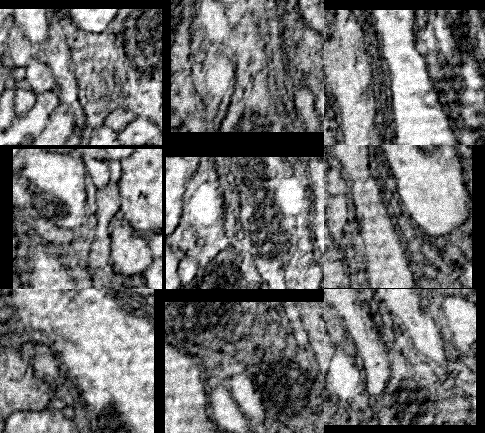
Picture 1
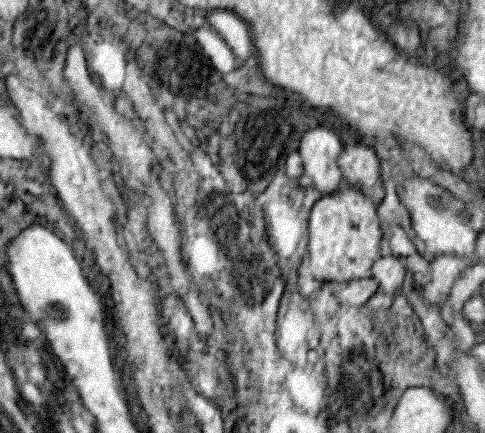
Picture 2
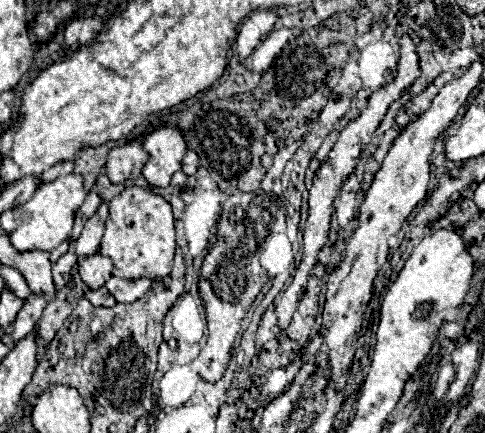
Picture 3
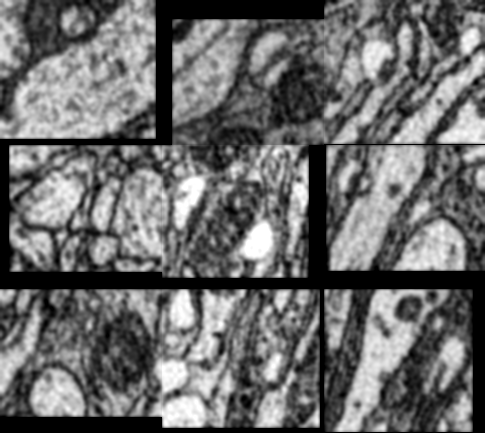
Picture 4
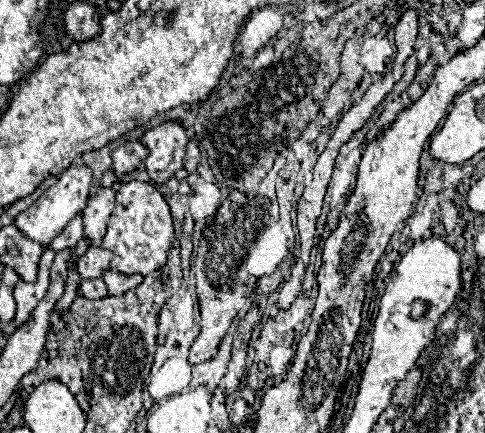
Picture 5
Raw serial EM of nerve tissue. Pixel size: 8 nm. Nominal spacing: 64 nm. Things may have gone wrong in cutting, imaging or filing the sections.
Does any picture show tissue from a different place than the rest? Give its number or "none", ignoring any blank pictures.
none

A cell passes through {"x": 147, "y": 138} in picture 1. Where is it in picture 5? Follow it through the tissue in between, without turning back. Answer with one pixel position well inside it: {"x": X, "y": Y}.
{"x": 118, "y": 284}

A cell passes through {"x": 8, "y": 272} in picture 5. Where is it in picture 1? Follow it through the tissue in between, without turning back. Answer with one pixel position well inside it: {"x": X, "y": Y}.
{"x": 25, "y": 100}

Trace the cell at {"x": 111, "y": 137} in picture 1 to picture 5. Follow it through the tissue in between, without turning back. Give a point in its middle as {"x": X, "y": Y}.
{"x": 92, "y": 265}

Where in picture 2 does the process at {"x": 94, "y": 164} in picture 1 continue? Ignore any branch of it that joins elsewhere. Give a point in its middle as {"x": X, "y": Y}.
{"x": 398, "y": 241}

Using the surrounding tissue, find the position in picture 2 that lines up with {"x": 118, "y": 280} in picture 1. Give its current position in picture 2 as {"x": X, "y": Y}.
{"x": 368, "y": 139}

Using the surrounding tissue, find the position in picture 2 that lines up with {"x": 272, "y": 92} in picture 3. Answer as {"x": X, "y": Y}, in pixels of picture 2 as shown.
{"x": 212, "y": 92}

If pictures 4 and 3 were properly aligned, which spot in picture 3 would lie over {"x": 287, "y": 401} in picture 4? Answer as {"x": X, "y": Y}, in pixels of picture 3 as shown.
{"x": 291, "y": 406}

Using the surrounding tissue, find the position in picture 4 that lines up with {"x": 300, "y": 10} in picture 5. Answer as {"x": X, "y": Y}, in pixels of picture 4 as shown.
{"x": 309, "y": 28}

